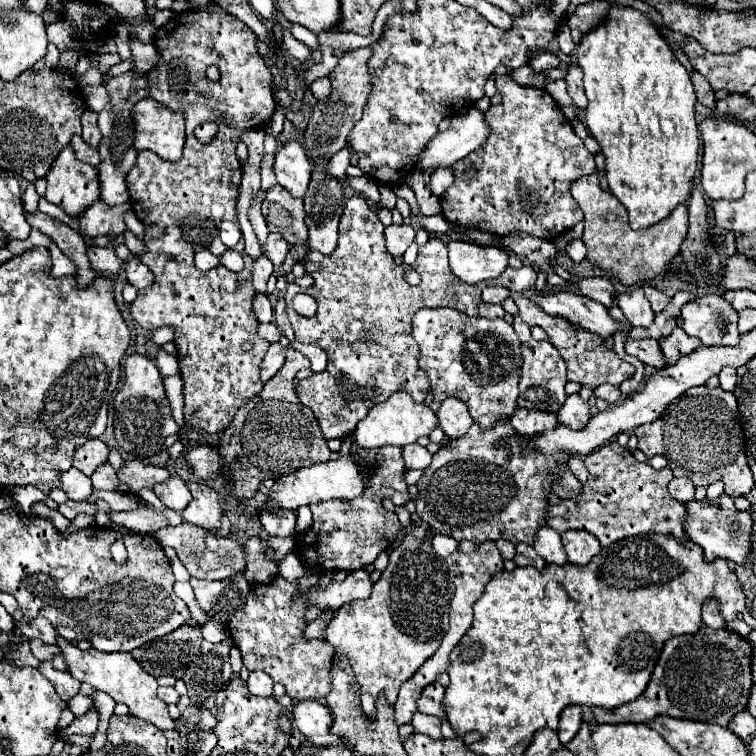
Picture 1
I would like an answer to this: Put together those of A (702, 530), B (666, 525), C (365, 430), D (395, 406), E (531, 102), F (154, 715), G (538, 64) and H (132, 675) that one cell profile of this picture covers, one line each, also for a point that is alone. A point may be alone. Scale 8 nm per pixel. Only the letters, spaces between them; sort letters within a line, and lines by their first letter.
A
B
C D
E
F H
G

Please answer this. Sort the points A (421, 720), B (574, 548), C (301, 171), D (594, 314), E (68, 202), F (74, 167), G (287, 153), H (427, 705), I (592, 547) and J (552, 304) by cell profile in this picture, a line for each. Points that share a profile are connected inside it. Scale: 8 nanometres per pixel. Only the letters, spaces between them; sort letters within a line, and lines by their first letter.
A
B I
C G
D J
E F
H

